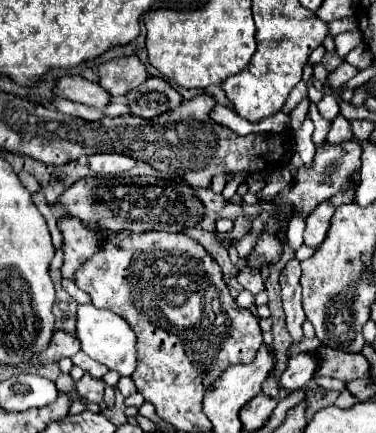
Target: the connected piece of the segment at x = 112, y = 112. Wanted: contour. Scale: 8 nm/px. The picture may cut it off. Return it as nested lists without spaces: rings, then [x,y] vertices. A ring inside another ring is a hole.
[[[118,96],[116,100],[112,100],[112,106],[108,106],[108,108],[104,110],[106,116],[124,116],[124,114],[128,114],[128,112],[130,112],[130,110],[128,110],[126,96]]]

